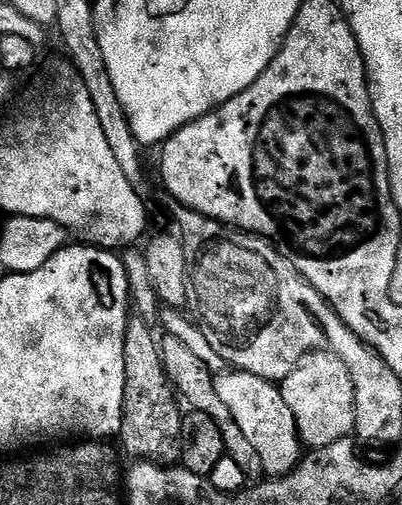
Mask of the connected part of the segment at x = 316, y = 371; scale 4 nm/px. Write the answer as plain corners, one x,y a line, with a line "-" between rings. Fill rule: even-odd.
326,349
310,351
301,361
297,361
297,369
289,373
281,384
285,397
285,405
293,413
293,421
297,421
299,438
307,449
333,445
337,441
348,438
355,430
355,390
353,377
349,369
345,369
345,361

